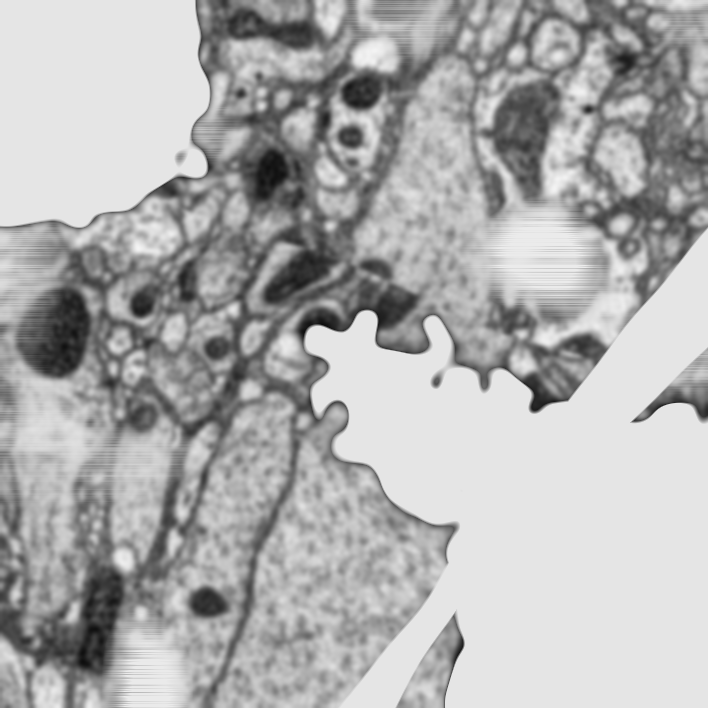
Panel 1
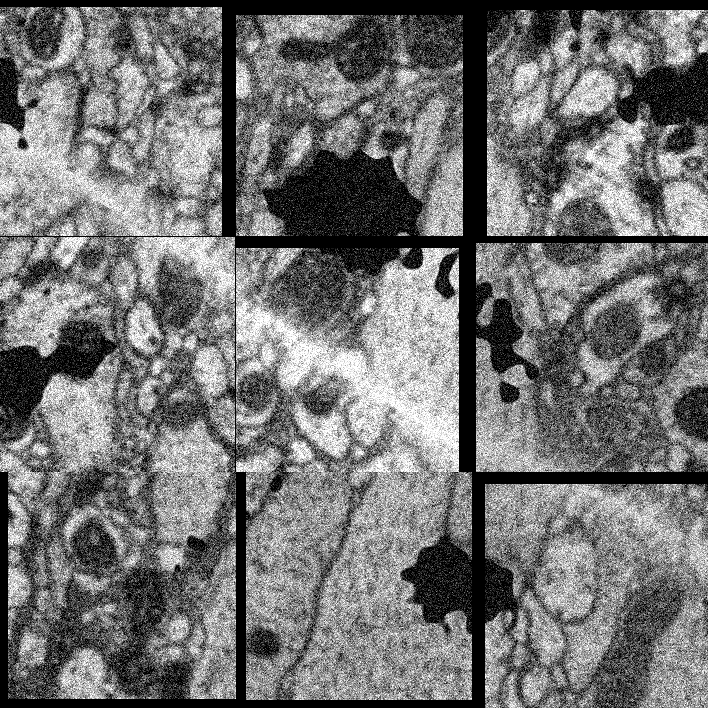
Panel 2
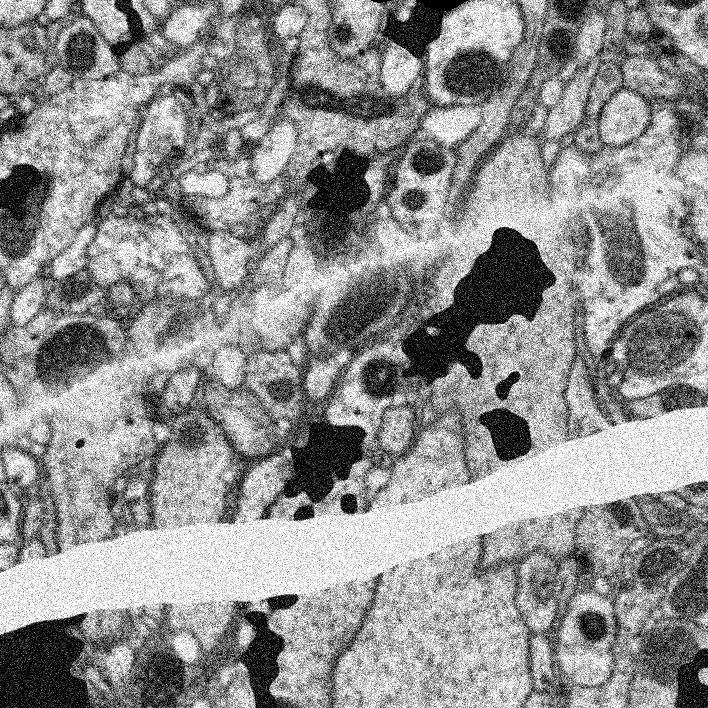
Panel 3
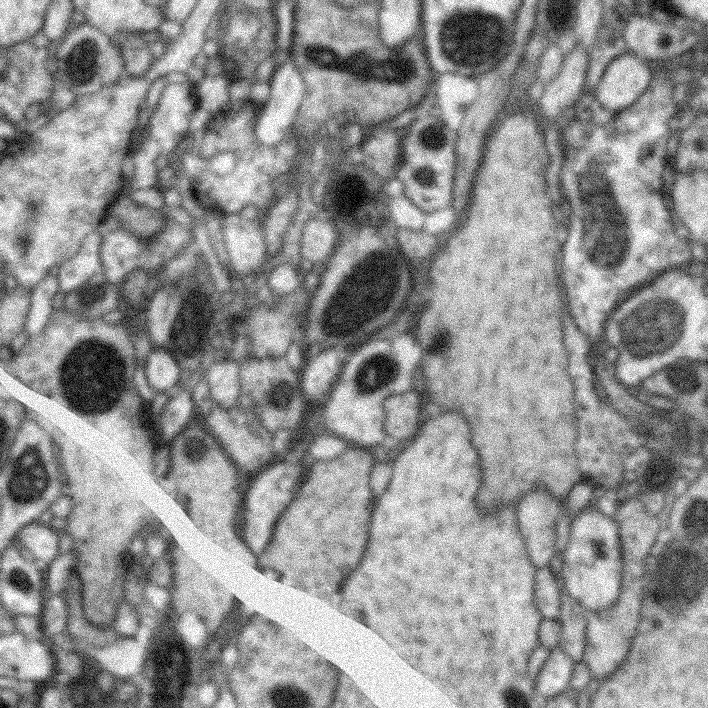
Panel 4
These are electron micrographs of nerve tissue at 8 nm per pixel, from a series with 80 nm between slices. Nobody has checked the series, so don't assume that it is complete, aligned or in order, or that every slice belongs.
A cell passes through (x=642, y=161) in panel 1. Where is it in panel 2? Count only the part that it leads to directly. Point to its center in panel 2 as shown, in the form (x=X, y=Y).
(x=692, y=217)

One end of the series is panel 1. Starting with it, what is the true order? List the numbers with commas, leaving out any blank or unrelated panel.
1, 3, 4, 2

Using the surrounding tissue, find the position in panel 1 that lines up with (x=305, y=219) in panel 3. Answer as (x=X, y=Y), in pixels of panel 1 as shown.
(x=244, y=156)

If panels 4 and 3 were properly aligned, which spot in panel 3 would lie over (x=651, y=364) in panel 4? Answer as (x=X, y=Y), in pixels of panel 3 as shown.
(x=653, y=385)

